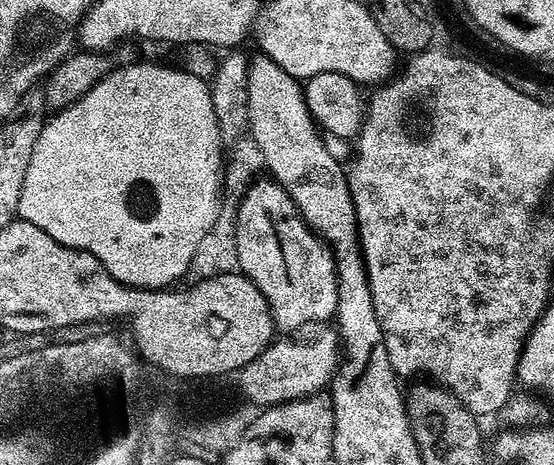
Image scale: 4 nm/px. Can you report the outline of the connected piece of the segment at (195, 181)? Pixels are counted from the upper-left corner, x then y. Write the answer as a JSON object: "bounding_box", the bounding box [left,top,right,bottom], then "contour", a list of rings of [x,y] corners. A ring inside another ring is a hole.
{"bounding_box":[18,64,226,289],"contour":[[[128,64],[125,68],[113,67],[94,86],[90,86],[90,90],[82,94],[82,98],[78,98],[72,104],[67,104],[66,107],[45,119],[44,128],[34,142],[34,154],[30,154],[30,162],[26,166],[26,178],[22,182],[22,198],[18,198],[19,219],[46,230],[46,234],[50,234],[50,238],[54,238],[60,244],[94,254],[94,258],[98,258],[98,262],[102,262],[105,270],[120,284],[127,284],[130,288],[167,289],[177,283],[176,279],[180,280],[185,275],[194,252],[198,250],[206,234],[210,234],[214,220],[220,213],[226,169],[226,152],[224,148],[220,149],[220,144],[222,144],[222,137],[211,101],[211,87],[207,79],[195,77],[194,74],[183,72],[182,69],[168,64],[167,66],[164,64]],[[139,184],[145,184],[152,191],[152,200],[156,203],[149,216],[139,216],[128,201],[132,196],[132,188],[138,187]]]}

